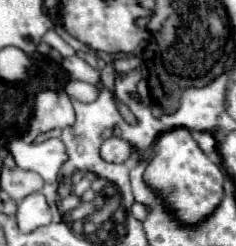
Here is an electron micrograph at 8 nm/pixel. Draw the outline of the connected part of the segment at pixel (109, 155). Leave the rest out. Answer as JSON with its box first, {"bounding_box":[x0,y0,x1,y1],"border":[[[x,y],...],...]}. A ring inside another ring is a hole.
{"bounding_box":[100,138,132,162],"border":[[[108,138],[100,148],[100,156],[106,162],[126,162],[132,154],[132,144],[122,138]]]}

